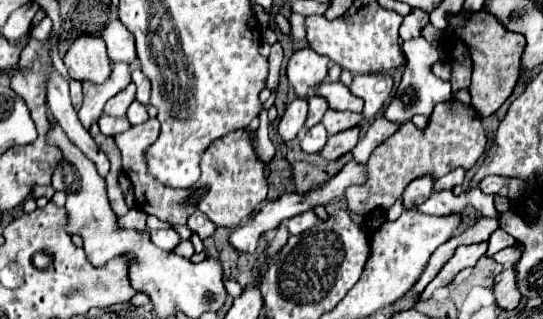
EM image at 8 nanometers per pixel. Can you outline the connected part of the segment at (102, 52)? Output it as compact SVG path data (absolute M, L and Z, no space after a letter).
M78 36L64 54L64 66L72 80L102 84L110 76L110 58L106 44L98 36Z

